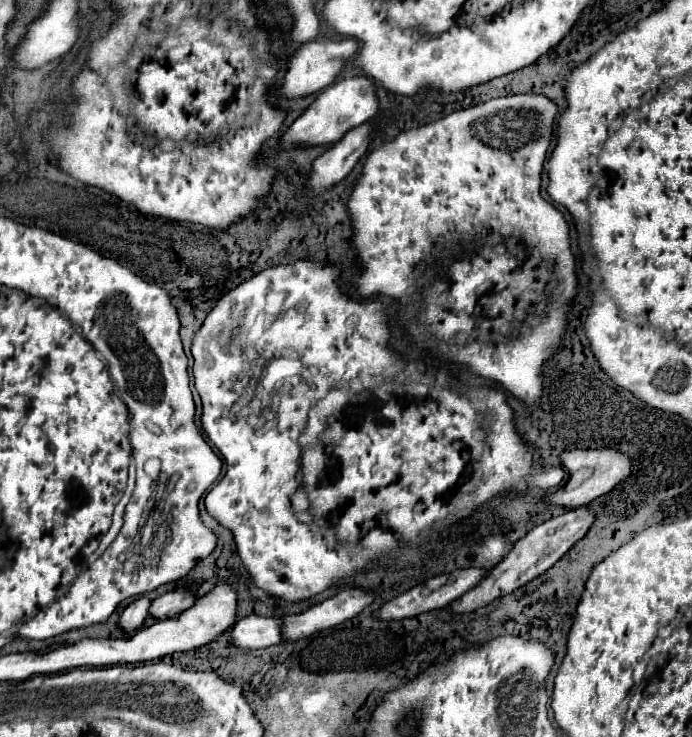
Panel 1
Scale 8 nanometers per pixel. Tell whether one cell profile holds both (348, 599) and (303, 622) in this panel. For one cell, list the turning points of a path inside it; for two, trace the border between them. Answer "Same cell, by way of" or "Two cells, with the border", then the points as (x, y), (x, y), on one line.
Same cell, by way of (343, 615)

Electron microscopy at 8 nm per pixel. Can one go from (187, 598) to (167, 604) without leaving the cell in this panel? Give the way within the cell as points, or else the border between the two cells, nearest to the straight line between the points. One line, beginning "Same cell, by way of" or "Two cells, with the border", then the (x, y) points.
Same cell, by way of (181, 606)

